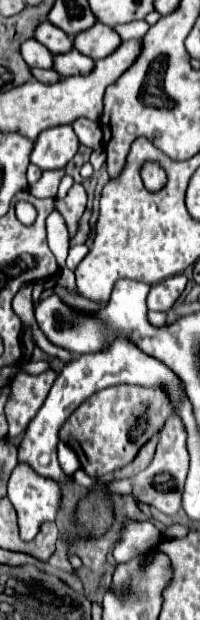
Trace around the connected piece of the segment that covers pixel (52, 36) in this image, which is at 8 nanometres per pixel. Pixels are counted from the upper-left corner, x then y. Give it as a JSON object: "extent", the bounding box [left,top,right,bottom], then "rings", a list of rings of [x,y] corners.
{"extent":[33,21,73,53],"rings":[[[49,21],[45,23],[39,23],[35,27],[35,35],[33,35],[35,41],[39,41],[41,45],[45,45],[51,53],[65,53],[69,49],[73,49],[73,43],[71,43],[71,37],[67,37],[61,29],[57,29],[55,25],[51,25]]]}

